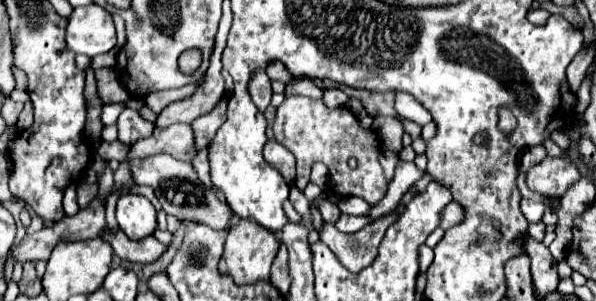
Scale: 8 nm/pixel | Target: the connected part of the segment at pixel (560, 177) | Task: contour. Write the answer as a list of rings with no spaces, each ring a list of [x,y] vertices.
[[[546,157],[540,165],[534,165],[528,175],[526,183],[532,191],[548,197],[564,197],[568,187],[572,187],[580,179],[580,173],[574,165],[568,165],[568,159],[554,159]]]

